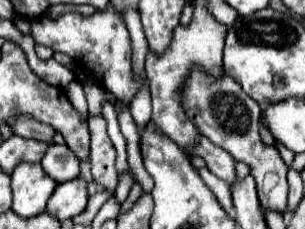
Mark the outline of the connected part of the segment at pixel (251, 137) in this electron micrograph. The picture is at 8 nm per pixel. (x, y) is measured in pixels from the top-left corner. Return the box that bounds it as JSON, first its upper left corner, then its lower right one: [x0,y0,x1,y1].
[182,68,288,212]

